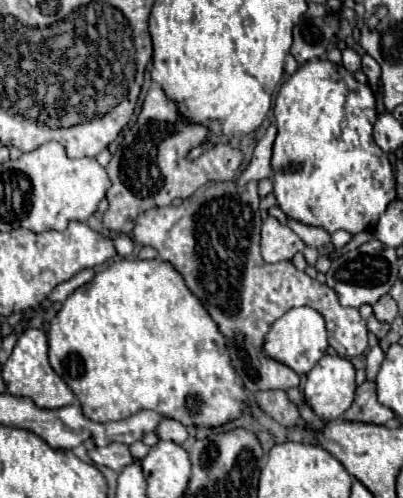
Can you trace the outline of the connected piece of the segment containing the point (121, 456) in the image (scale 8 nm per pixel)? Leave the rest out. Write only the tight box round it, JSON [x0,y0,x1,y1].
[87,442,135,472]

